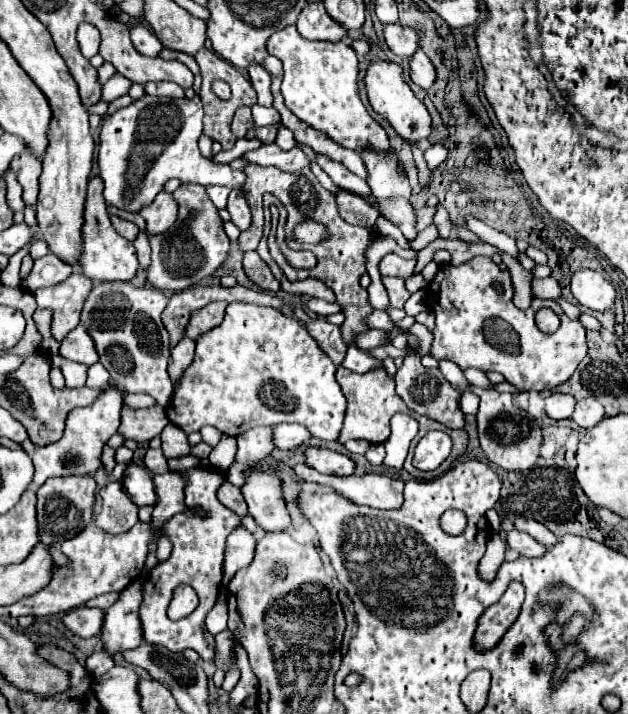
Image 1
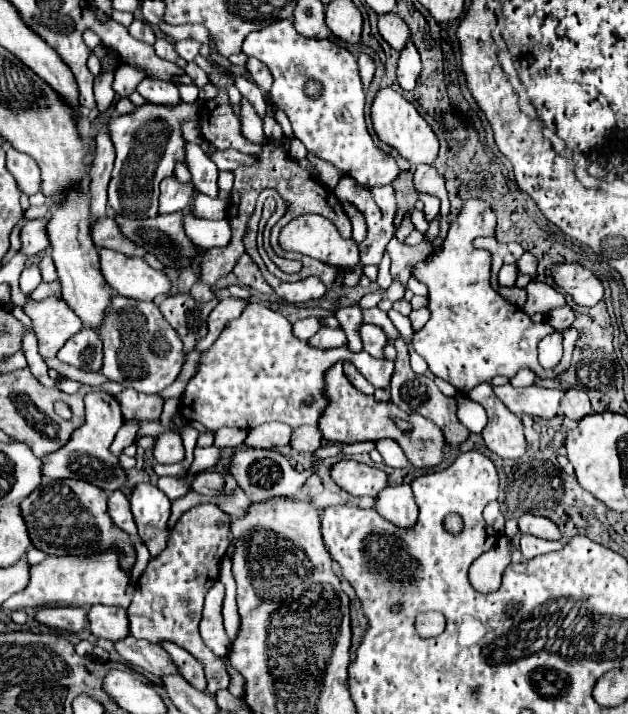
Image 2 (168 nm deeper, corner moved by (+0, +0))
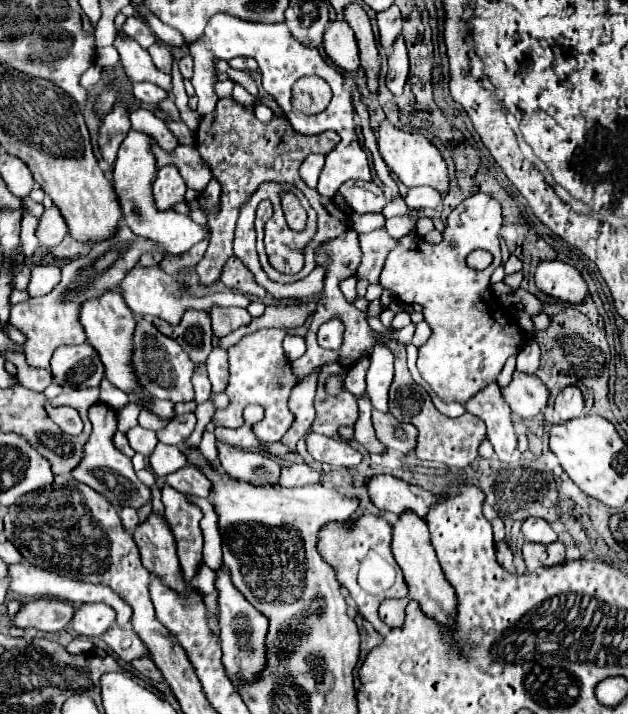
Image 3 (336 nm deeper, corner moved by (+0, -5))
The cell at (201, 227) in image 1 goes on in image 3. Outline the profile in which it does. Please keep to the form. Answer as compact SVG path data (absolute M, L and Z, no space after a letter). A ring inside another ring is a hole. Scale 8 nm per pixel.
M120 228L114 238L102 244L96 244L94 248L90 248L90 252L86 252L86 256L66 262L62 266L62 280L54 286L54 292L14 304L10 308L10 324L16 326L26 336L26 342L22 348L24 348L28 366L48 368L50 358L58 346L86 342L86 334L78 320L82 304L88 298L100 298L108 290L118 288L124 276L130 272L130 268L138 264L140 256L154 248L158 246L152 240L142 240L140 236L136 238L130 232L130 228Z

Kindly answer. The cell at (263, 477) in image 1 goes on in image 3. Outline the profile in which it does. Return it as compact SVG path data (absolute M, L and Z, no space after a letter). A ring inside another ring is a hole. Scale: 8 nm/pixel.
M218 440L220 466L236 480L248 480L252 484L276 484L280 476L280 464L276 458L260 452L244 452Z

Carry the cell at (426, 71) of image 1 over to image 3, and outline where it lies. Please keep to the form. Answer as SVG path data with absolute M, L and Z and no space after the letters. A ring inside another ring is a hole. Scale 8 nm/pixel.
M398 36L398 40L392 46L392 52L388 54L386 86L394 96L400 96L406 80L408 80L408 52L406 52L404 38Z

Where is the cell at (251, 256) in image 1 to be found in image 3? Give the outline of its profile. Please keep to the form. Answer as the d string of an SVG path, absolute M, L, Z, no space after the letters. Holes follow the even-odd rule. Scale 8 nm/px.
M230 256L222 268L222 276L220 280L232 288L232 290L238 290L242 294L248 294L248 296L258 296L258 298L264 298L266 296L266 290L262 286L256 284L252 272L236 258L236 256Z

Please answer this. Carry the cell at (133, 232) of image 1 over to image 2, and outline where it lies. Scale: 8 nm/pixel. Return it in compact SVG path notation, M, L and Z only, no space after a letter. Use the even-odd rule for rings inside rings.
M90 210L90 219L92 221L92 239L96 247L110 247L114 251L122 251L126 255L138 255L142 257L146 251L142 247L138 247L134 241L126 239L120 229L118 223L112 217L104 217L100 221L96 221Z

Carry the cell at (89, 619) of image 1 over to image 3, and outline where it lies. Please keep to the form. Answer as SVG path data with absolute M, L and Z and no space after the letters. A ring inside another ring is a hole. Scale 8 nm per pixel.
M36 598L20 606L16 616L12 618L12 626L58 632L72 620L72 614L74 606L70 602L58 598Z

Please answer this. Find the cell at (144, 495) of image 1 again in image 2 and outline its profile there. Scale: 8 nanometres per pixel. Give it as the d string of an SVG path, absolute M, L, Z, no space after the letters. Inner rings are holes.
M140 483L132 489L130 505L138 525L138 535L150 549L150 555L156 557L168 541L166 523L170 517L170 501L156 485Z

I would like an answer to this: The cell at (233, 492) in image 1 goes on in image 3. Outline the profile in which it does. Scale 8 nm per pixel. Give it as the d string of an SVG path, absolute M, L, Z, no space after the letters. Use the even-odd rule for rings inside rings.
M184 466L184 468L168 474L166 484L170 484L172 488L176 488L182 494L192 494L192 496L200 496L200 498L210 496L210 482L194 466Z

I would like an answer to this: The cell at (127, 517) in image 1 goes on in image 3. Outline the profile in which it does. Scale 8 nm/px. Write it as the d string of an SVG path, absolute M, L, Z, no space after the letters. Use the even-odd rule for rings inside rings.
M122 508L120 518L122 518L122 524L124 524L126 532L132 534L136 530L136 526L138 526L138 514L136 514L136 510L134 508Z

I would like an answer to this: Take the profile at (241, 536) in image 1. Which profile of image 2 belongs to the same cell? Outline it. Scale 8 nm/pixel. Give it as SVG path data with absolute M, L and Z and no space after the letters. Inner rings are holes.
M170 429L170 431L160 434L153 448L153 456L160 464L182 461L184 459L184 445L182 445L180 431Z

